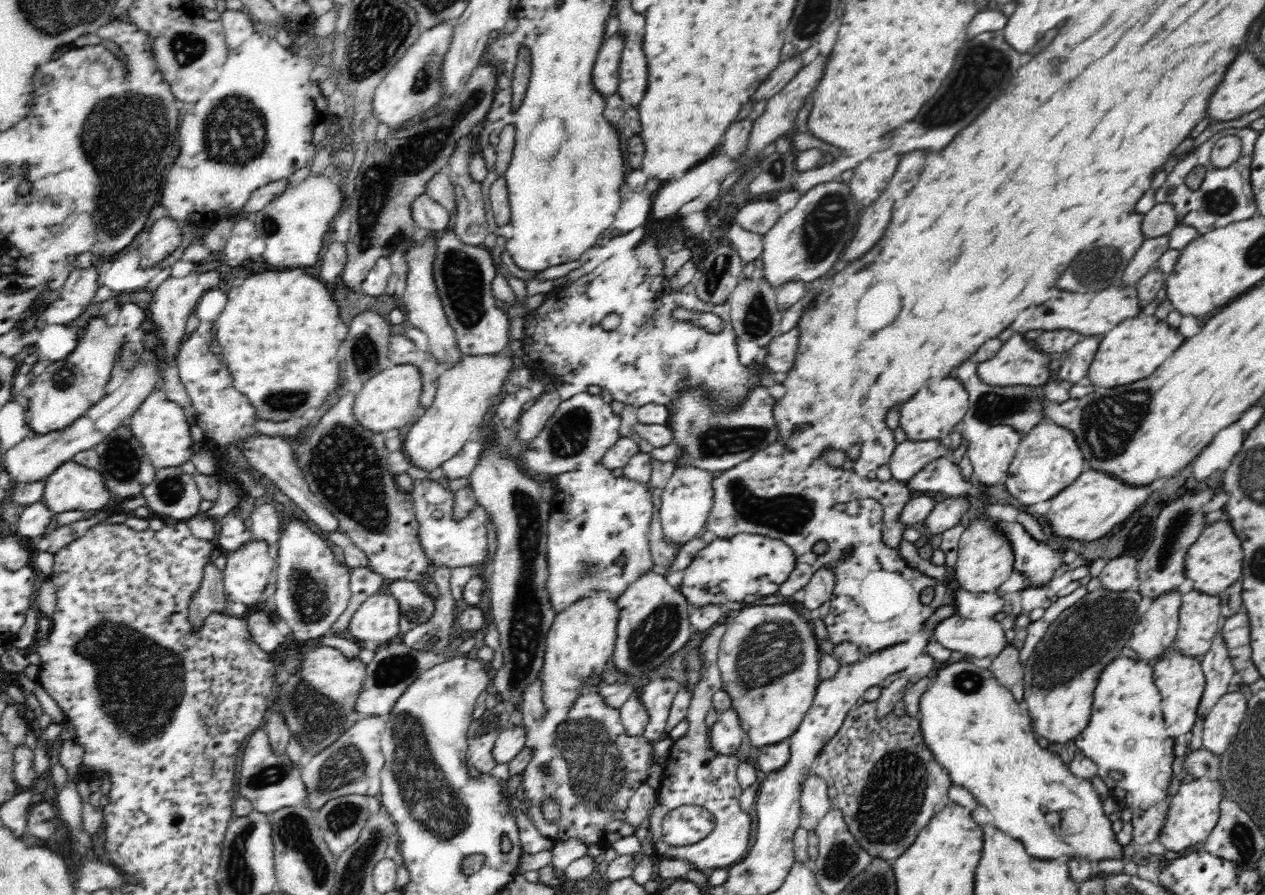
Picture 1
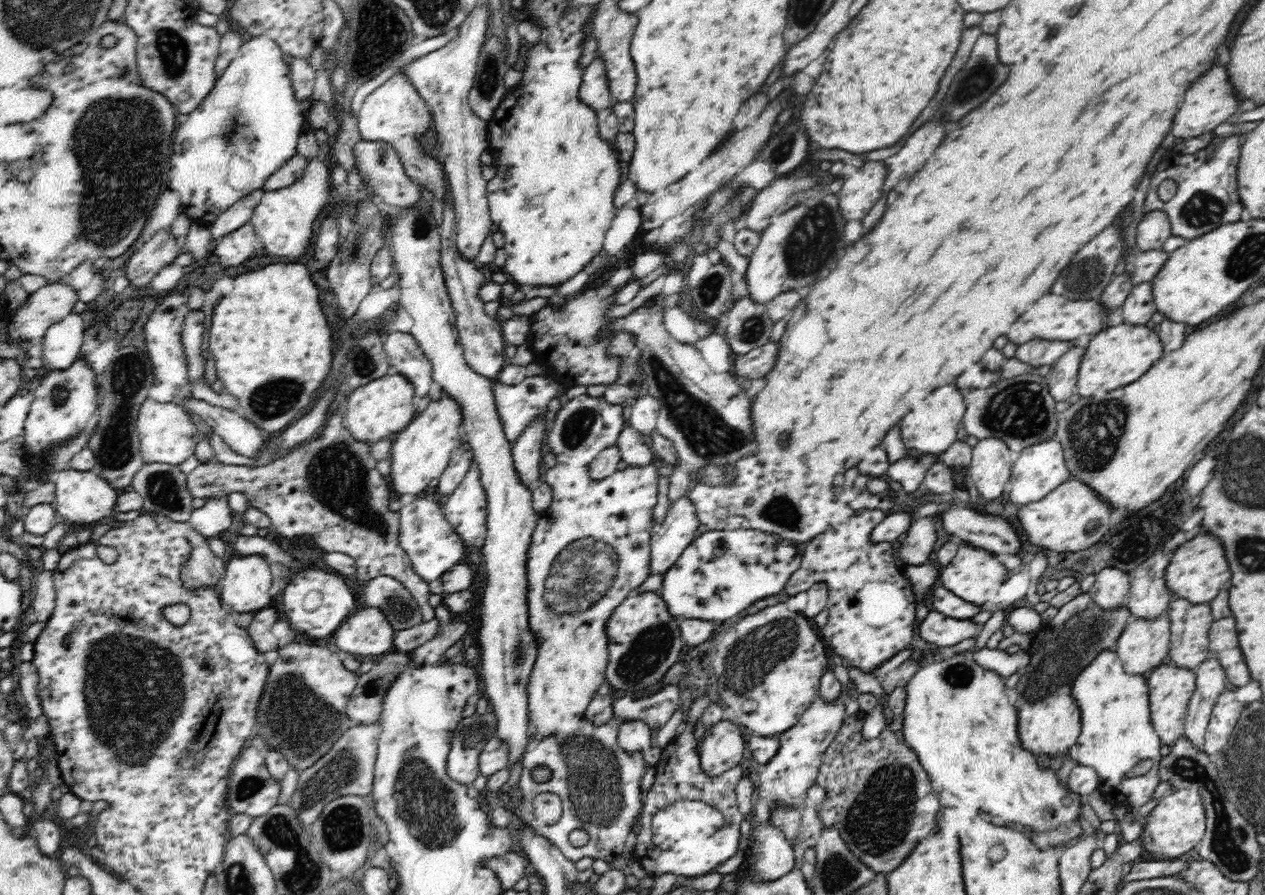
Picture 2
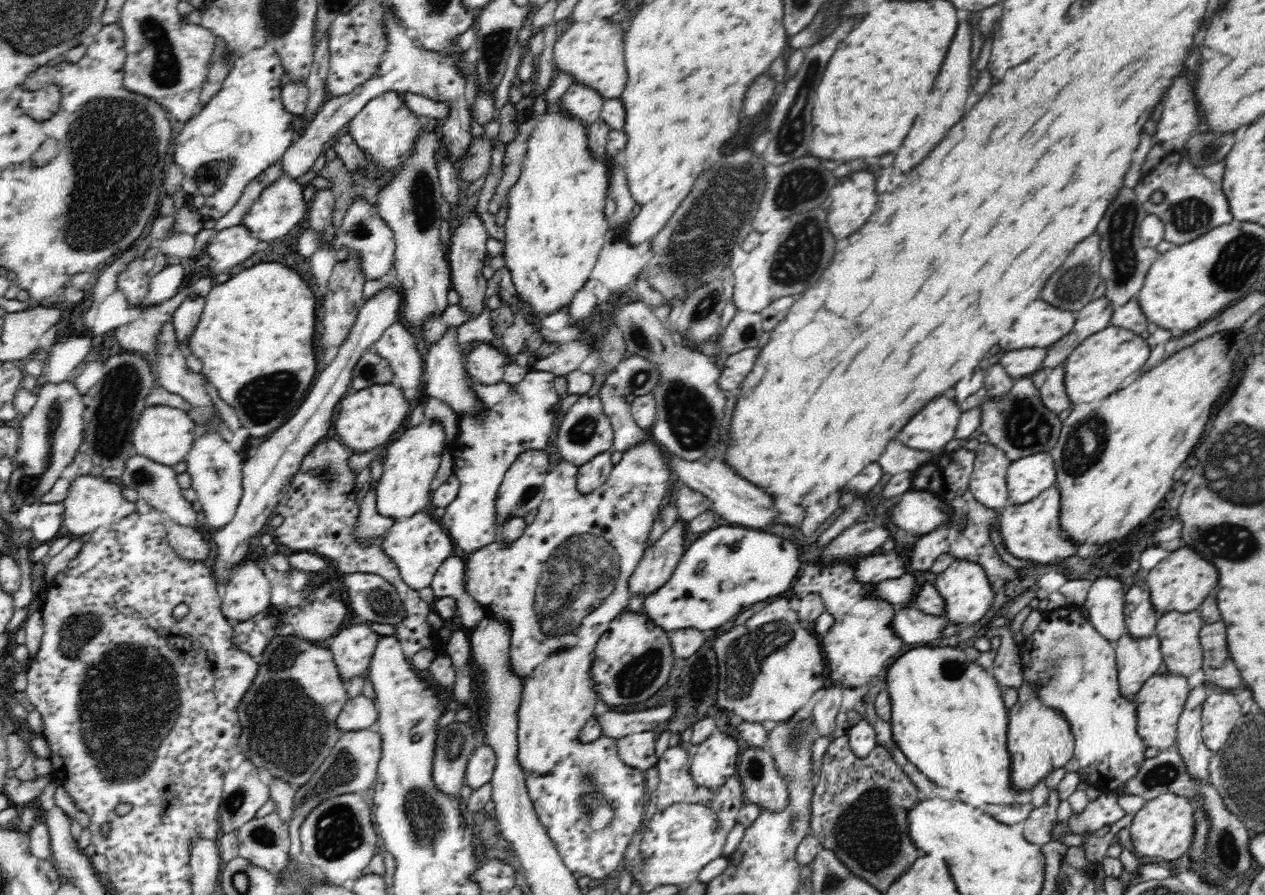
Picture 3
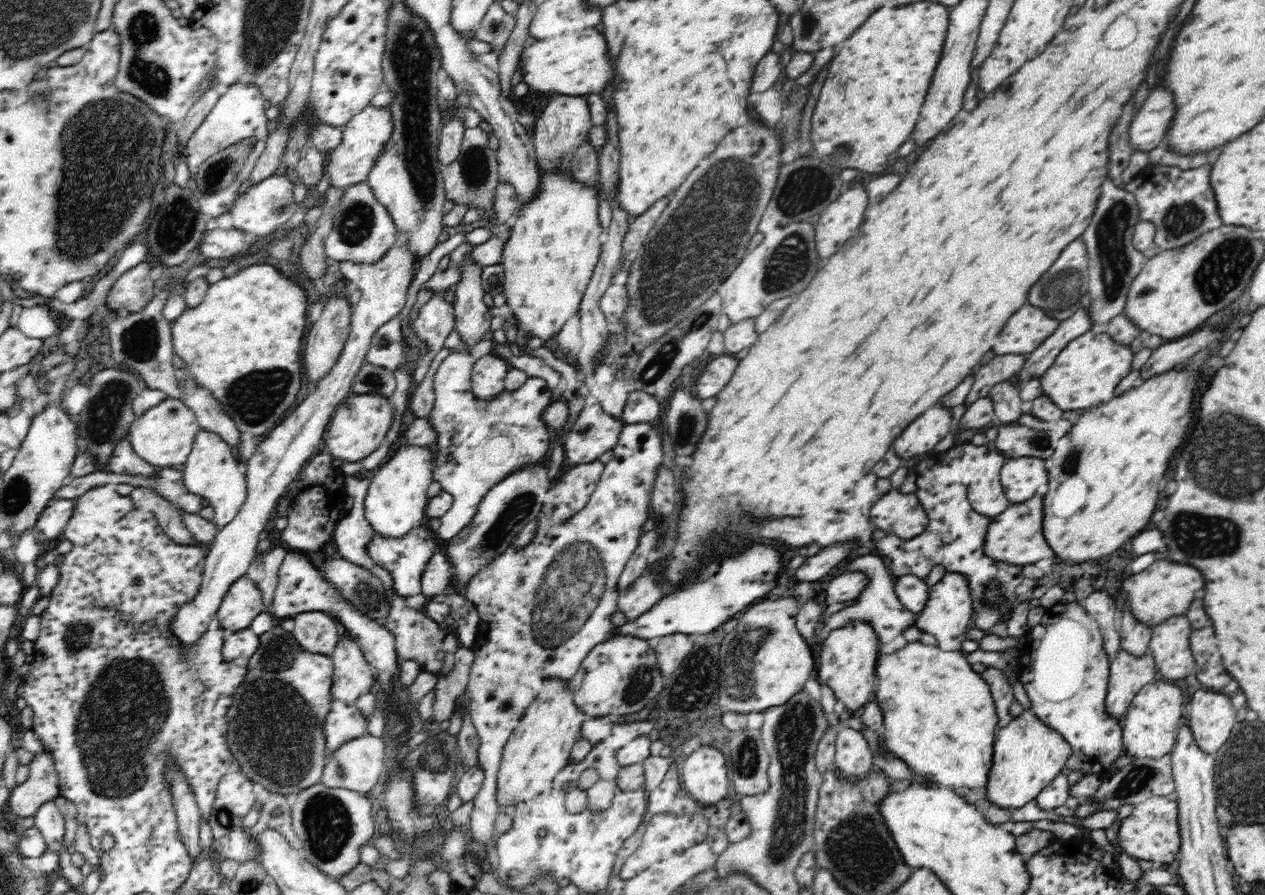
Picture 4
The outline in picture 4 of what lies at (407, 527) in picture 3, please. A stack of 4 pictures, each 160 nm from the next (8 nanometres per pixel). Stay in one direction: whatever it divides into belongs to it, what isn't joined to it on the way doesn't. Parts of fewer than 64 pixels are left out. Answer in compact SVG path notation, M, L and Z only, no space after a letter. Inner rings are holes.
M420 525L397 539L386 539L386 537L380 537L378 534L372 536L366 544L366 553L377 566L390 572L393 579L394 595L408 599L410 596L417 596L421 593L422 572L427 561L430 561L430 554L437 552L436 539L437 536L434 532Z

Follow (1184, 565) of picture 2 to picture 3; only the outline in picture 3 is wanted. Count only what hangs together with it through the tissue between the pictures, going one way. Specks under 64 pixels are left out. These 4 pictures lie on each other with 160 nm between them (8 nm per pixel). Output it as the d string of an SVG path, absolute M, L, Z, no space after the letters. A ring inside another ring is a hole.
M1182 548L1172 552L1168 558L1164 558L1158 566L1154 566L1147 574L1140 574L1148 587L1150 605L1154 607L1155 618L1158 620L1162 614L1172 611L1189 613L1196 611L1202 604L1202 598L1210 594L1212 588L1218 584L1218 572L1216 568L1200 558L1198 554L1190 552L1190 548Z

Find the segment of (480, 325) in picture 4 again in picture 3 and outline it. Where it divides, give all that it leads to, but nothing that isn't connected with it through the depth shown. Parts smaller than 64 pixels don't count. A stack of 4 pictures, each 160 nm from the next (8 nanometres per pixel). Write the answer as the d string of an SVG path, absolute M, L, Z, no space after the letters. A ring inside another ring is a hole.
M475 213L470 214L468 218L463 218L462 224L456 230L456 234L452 236L448 248L446 257L451 268L451 284L452 288L458 293L456 306L460 307L464 313L468 313L466 322L475 319L484 310L484 296L488 281L482 273L482 267L488 254L486 251L488 236L488 232L478 216Z

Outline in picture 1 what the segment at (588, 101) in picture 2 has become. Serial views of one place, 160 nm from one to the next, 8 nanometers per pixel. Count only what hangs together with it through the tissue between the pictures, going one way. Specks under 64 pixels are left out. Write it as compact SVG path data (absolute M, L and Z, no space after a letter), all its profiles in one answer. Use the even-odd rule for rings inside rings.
M616 34L603 41L594 61L591 72L593 86L604 98L617 93L618 62L620 62L620 54L622 54L622 42L624 39Z

